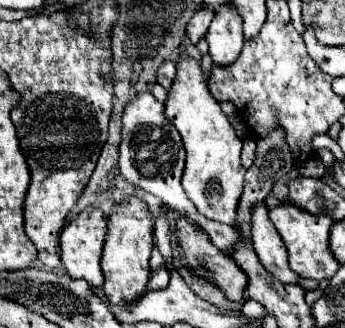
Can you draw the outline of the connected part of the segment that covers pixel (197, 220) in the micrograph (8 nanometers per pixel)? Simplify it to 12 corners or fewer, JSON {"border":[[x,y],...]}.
{"border":[[150,92],[124,108],[118,166],[126,182],[194,222],[228,254],[232,226],[186,198],[184,146]]}

